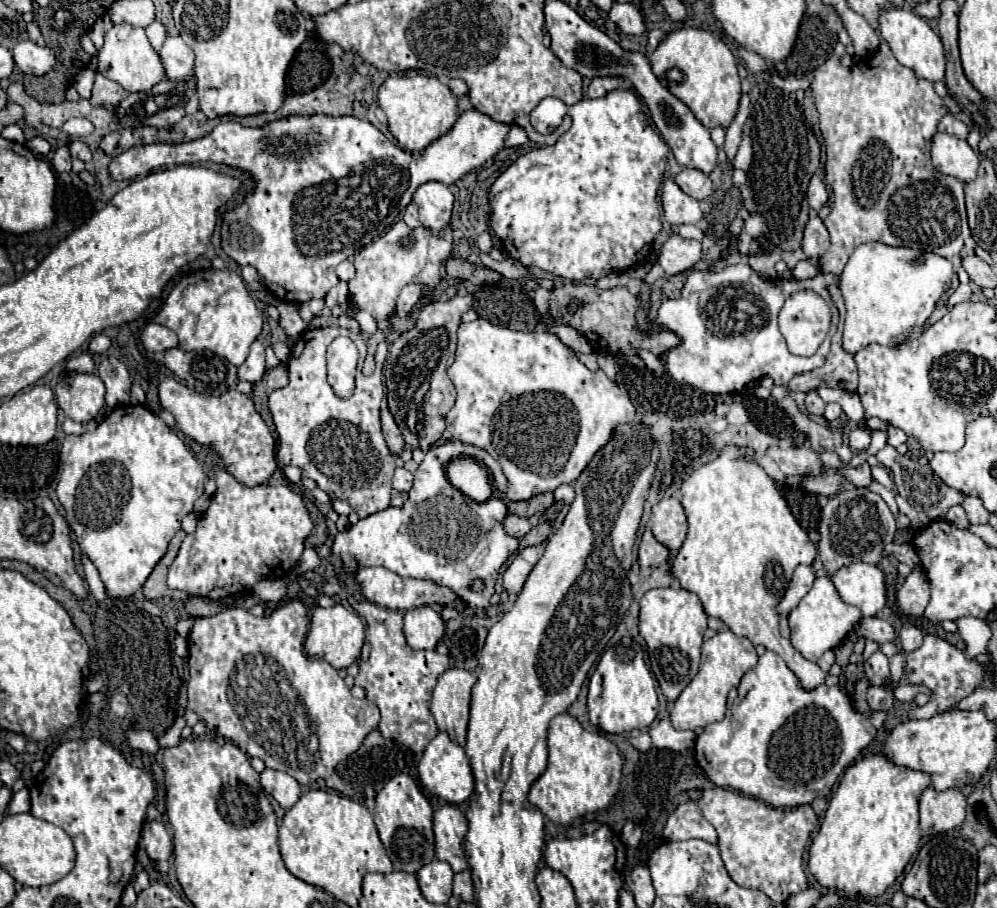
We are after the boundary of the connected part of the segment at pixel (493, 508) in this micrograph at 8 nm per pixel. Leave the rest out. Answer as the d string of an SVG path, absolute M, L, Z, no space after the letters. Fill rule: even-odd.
M449 441L445 445L431 447L415 471L415 483L403 507L387 507L337 533L333 553L341 557L345 569L355 573L359 567L381 565L401 577L431 579L439 585L451 587L473 611L487 609L499 569L517 549L519 541L503 529L507 505L499 497L475 503L447 481L445 465L461 455L485 463L493 475L503 475L499 461L475 445ZM475 579L483 581L483 591L471 591Z

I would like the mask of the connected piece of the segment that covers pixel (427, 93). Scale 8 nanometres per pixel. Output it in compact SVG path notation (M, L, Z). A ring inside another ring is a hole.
M389 75L379 87L379 107L389 119L389 131L403 149L421 151L447 133L457 119L457 99L439 79L429 75Z

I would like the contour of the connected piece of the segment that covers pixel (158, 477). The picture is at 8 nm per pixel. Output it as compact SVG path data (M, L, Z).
M143 405L113 409L95 431L67 435L61 445L63 473L57 485L57 497L67 511L67 523L83 553L95 563L105 583L107 595L129 597L143 587L145 579L165 555L167 543L181 529L181 519L193 511L193 501L203 493L203 467L193 451L171 431L161 417Z

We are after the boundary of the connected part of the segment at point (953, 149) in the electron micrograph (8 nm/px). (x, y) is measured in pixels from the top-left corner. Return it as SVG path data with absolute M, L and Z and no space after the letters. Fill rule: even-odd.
M935 133L931 143L931 159L937 171L953 175L963 183L975 179L977 175L979 157L965 139L947 133Z

